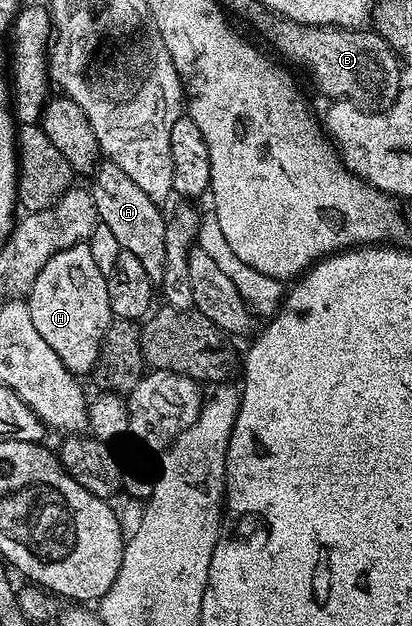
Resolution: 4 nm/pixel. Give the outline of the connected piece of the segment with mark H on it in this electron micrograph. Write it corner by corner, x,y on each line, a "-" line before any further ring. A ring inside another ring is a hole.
87,244
71,246
46,260
38,280
28,290
26,301
30,308
30,320
38,328
38,336
58,352
58,360
77,376
92,374
100,355
100,345
111,328
114,315
110,308
108,280
98,272
94,256
90,256

